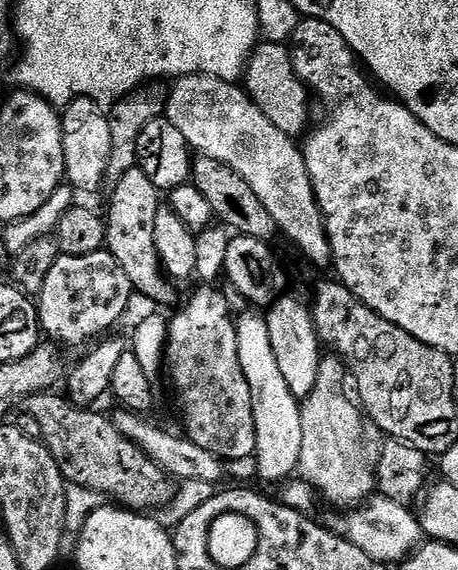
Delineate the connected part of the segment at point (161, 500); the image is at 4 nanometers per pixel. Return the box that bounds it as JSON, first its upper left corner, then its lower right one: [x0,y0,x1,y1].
[25,391,176,514]

